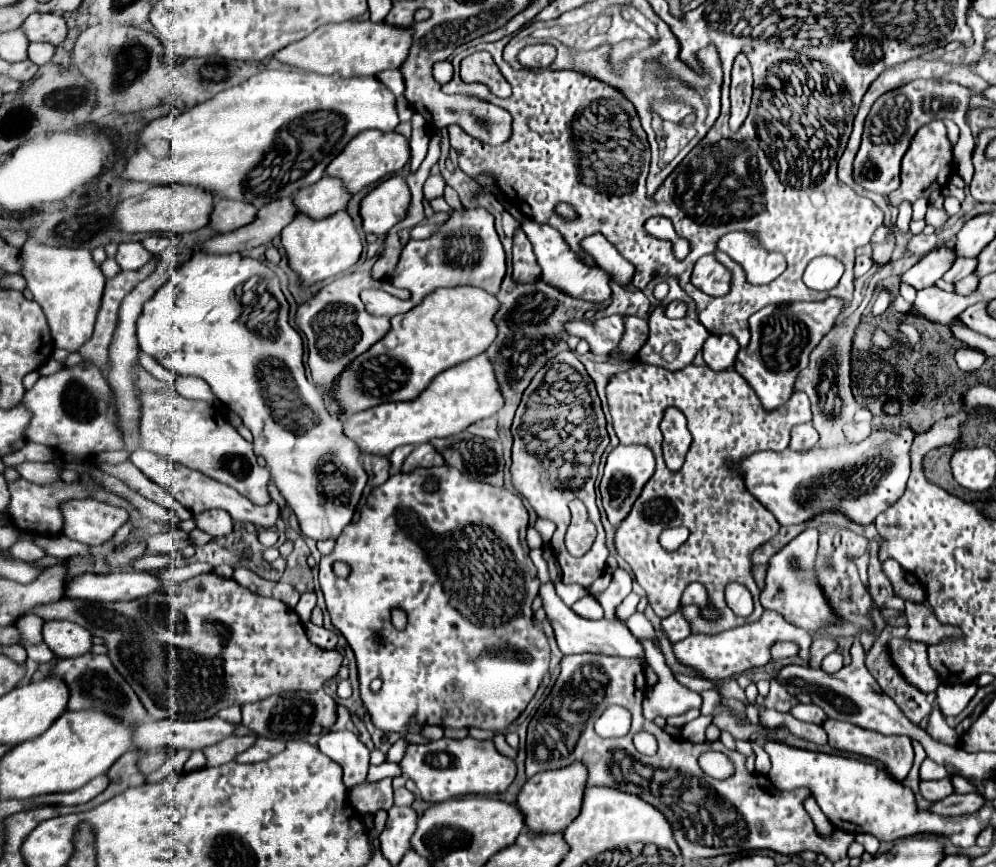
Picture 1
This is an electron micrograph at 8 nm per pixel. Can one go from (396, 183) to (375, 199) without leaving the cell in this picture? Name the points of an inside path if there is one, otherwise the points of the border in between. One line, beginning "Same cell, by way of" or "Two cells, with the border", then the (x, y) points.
Same cell, by way of (384, 189)

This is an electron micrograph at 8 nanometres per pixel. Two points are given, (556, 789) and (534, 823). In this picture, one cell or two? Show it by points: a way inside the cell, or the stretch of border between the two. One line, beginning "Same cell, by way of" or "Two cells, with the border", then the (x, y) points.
Same cell, by way of (533, 813)

